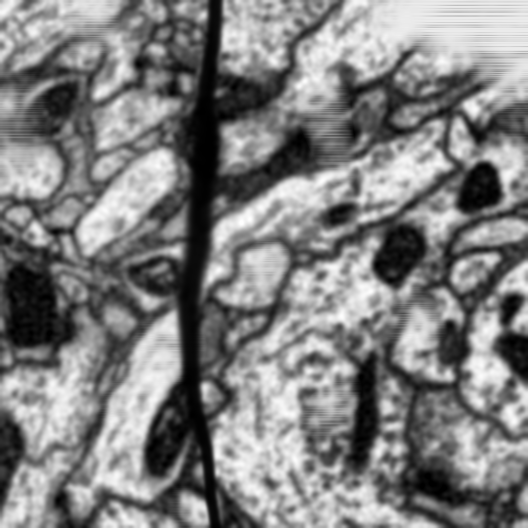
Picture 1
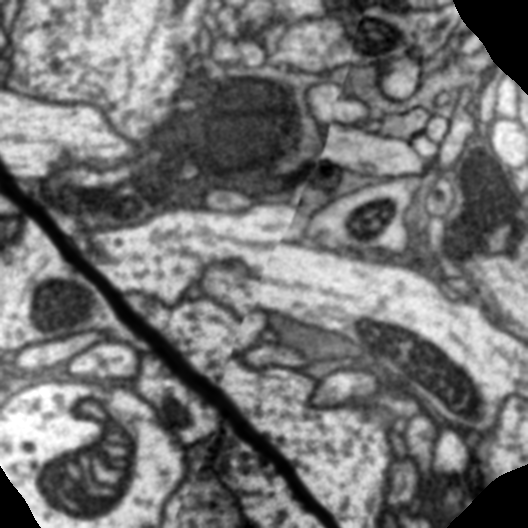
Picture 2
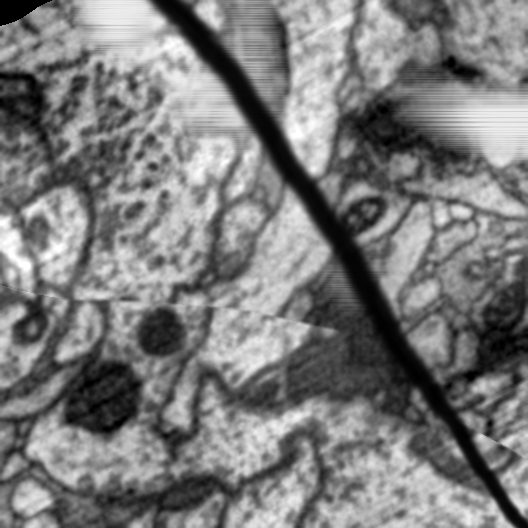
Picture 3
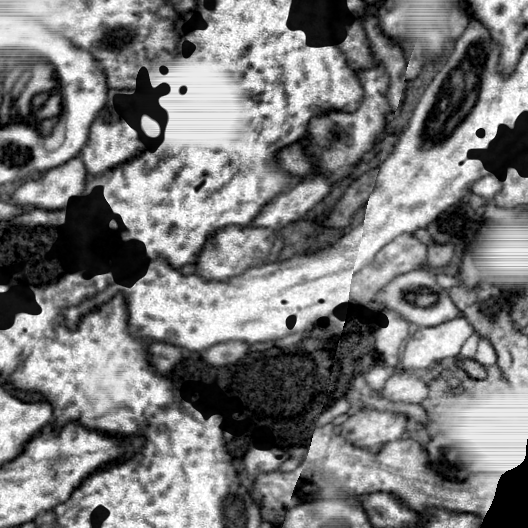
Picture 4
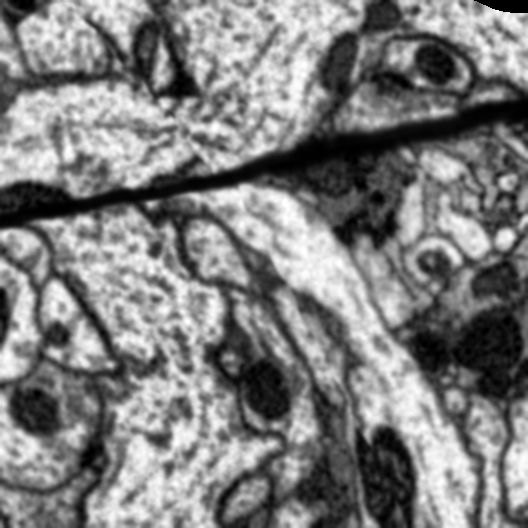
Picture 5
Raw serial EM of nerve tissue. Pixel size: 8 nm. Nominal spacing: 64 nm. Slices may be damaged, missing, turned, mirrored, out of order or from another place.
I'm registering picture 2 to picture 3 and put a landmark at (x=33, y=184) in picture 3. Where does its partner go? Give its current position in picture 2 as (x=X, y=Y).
(x=199, y=487)

